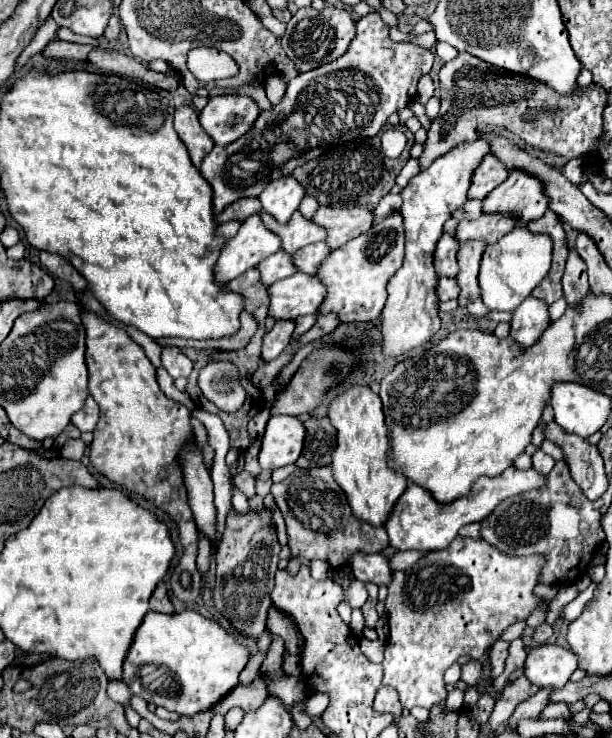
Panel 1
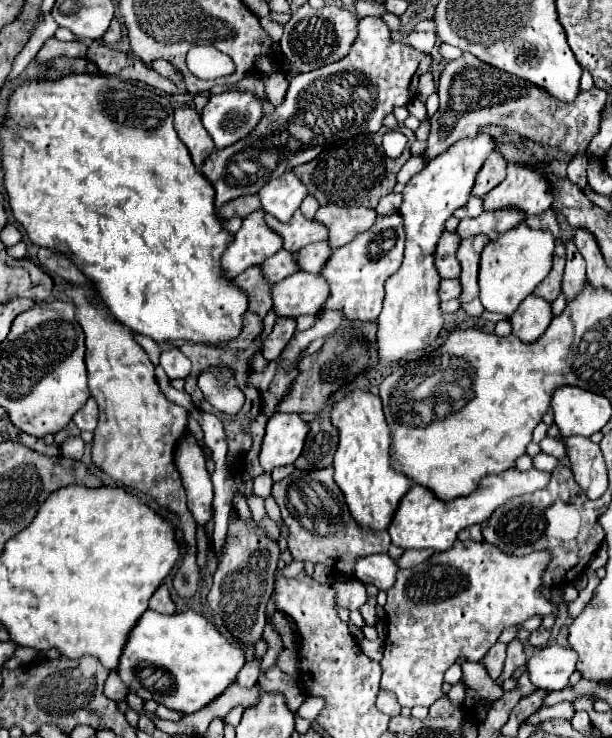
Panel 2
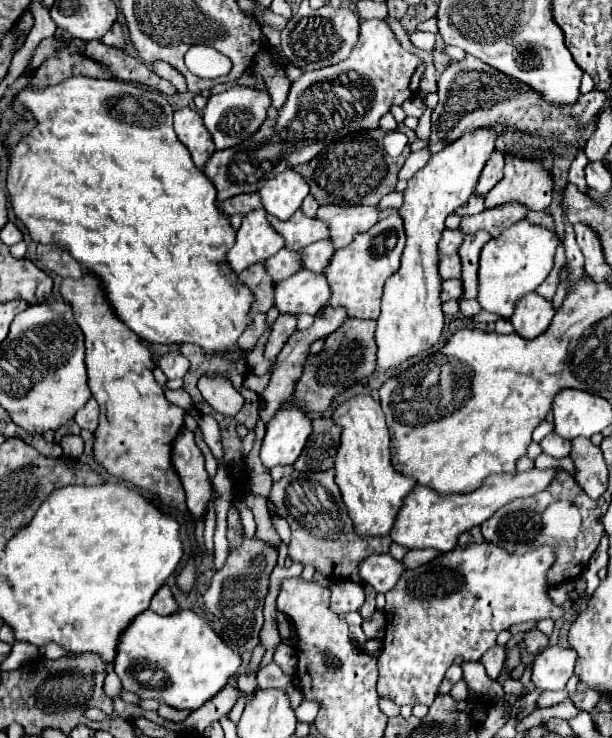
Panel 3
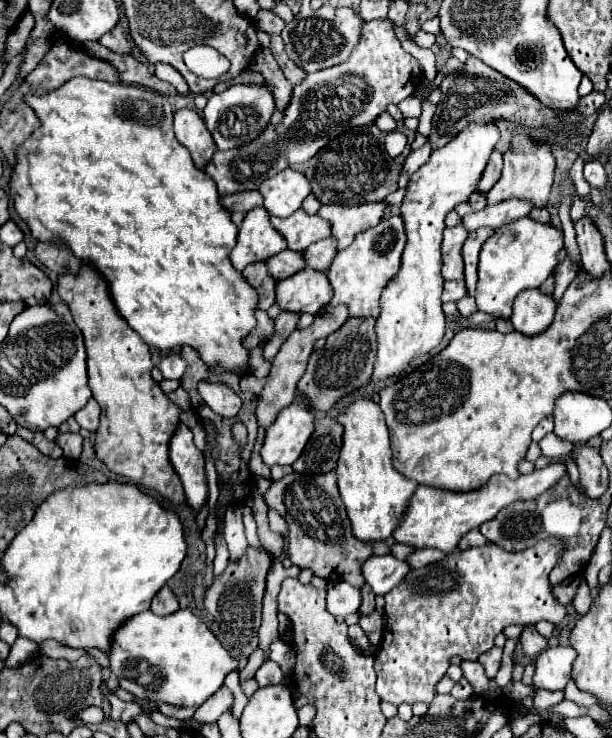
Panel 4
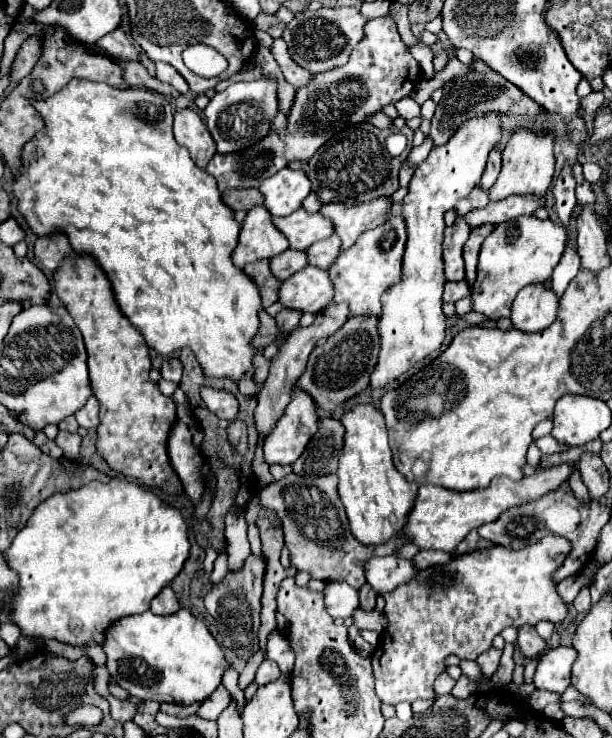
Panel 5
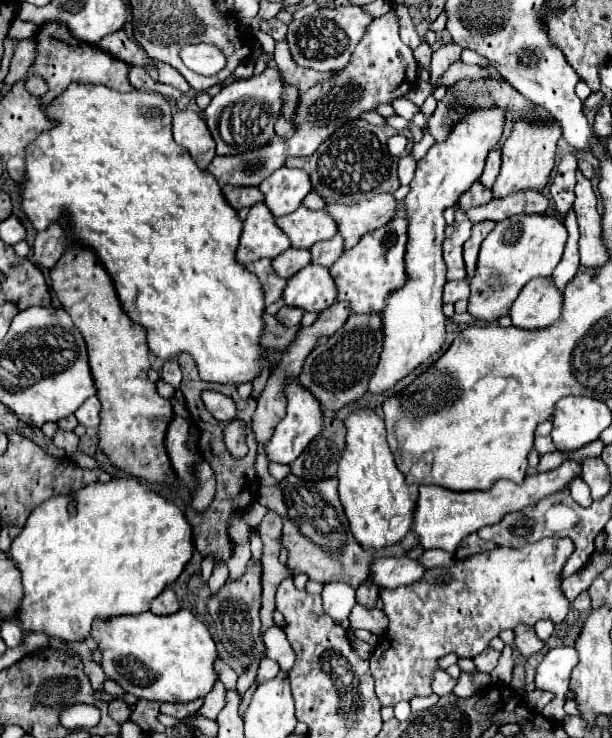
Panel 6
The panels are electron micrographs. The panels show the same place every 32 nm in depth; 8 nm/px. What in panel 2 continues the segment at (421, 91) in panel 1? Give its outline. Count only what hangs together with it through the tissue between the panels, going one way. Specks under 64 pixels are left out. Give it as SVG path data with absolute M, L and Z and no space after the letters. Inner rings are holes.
M426 72L420 76L420 82L418 82L418 100L420 102L426 102L430 94L436 92L436 86L434 86L434 78L432 78L432 72Z

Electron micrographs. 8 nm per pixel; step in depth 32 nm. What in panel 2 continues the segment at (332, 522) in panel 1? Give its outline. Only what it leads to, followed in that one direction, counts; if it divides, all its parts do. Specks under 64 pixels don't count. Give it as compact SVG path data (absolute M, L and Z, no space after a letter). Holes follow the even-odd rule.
M332 468L308 472L294 470L288 478L272 486L272 496L280 506L282 518L290 532L288 548L292 552L292 558L312 564L322 562L330 570L352 576L352 564L356 562L356 558L386 552L390 546L390 536L388 532L374 532L356 524L344 502L344 494L336 486L332 474Z

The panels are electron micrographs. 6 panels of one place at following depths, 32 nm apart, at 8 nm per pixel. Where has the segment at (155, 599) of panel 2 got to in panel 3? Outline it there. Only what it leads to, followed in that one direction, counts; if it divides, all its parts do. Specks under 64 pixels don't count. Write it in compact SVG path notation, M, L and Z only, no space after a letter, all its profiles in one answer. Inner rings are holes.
M164 584L152 598L150 602L150 610L154 610L156 614L174 614L178 610L178 604L172 598L170 588Z

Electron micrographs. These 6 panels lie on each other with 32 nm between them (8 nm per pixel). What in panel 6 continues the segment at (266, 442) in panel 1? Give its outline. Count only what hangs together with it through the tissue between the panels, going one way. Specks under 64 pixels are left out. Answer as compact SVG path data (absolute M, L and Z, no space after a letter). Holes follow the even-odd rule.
M288 380L288 406L286 406L286 416L276 424L272 438L266 444L266 458L268 462L278 462L278 464L290 464L294 462L304 448L310 444L310 440L320 432L322 428L322 412L320 412L320 404L316 404L316 400L312 400L310 392L304 392L304 388L300 388L298 380Z

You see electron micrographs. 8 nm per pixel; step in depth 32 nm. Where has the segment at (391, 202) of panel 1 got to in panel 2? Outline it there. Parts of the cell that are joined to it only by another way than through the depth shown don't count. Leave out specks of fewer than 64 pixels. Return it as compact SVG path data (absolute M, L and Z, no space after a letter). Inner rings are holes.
M392 192L380 200L380 204L376 206L376 212L378 212L378 216L384 216L390 212L396 212L400 208L400 204L402 204L402 194Z

